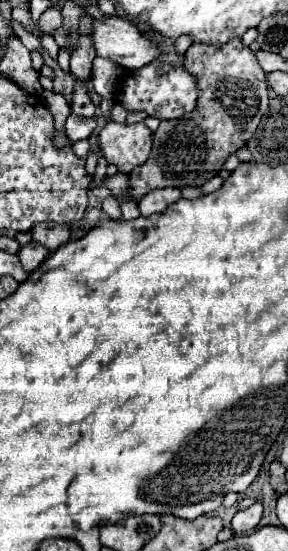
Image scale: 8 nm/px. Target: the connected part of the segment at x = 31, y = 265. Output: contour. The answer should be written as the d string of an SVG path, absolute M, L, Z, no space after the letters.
M30 241L30 243L22 245L16 255L18 255L20 263L22 263L22 269L24 269L26 273L32 273L32 271L44 261L44 257L46 257L48 253L50 253L48 249L44 249L42 245L36 245L34 241Z

